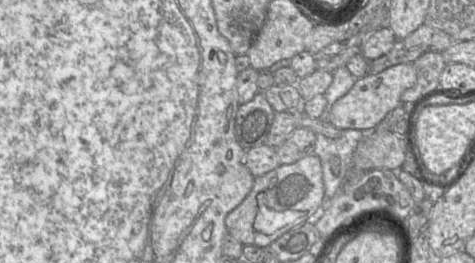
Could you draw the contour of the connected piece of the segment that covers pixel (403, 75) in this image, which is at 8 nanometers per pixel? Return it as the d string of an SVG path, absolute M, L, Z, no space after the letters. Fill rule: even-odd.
M401 63L401 64L391 66L389 68L383 70L382 72L377 73L377 74L366 74L364 77L356 79L355 84L348 91L348 93L346 93L343 97L338 99L333 104L333 106L329 109L329 111L328 111L328 103L327 103L326 115L322 118L326 118L331 124L333 124L334 126L336 126L337 128L342 129L342 130L357 129L357 130L362 130L363 132L371 132L377 127L377 125L385 118L385 116L390 111L392 111L393 109L395 109L396 107L398 107L401 104L402 94L404 93L405 90L411 88L416 83L416 80L417 80L417 74L416 74L416 70L415 70L413 63Z

